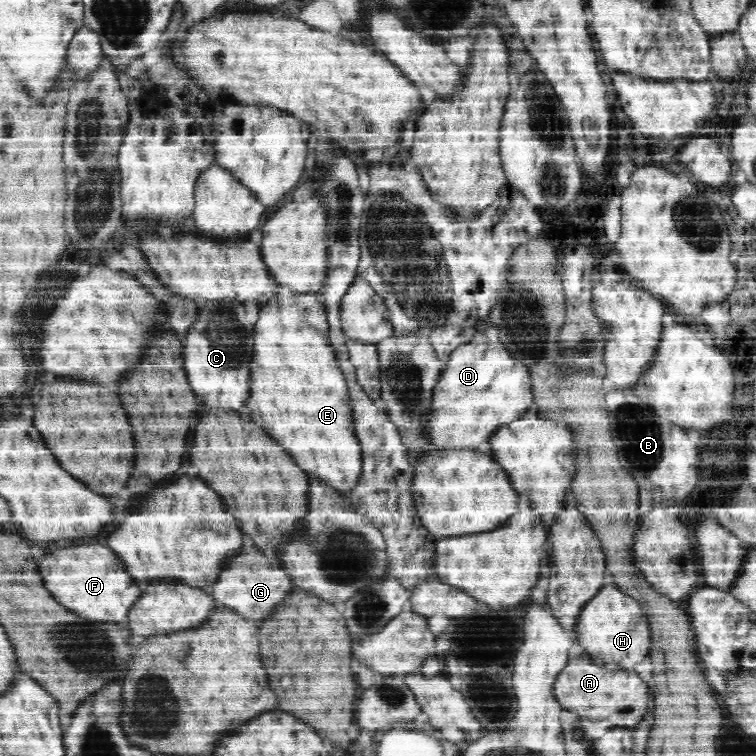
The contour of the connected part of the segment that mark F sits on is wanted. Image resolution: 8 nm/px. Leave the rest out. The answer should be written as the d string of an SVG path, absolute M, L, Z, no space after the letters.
M76 546L64 548L40 562L40 572L44 572L47 588L64 606L93 620L120 622L124 620L132 606L142 596L142 590L136 586L136 580L126 572L124 562L108 546Z

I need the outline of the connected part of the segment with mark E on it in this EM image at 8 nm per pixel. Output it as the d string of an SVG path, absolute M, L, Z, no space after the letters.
M286 288L280 300L272 300L260 312L256 333L252 368L252 400L248 410L254 423L260 424L281 444L312 481L328 485L348 496L359 483L363 471L363 445L356 436L354 409L350 404L347 375L338 364L338 349L331 340L331 325L327 305L319 294L298 294Z

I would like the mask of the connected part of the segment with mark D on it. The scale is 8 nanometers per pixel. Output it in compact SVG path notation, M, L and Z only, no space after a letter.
M494 331L477 332L474 338L460 345L452 354L443 375L435 388L436 412L431 412L431 436L434 450L468 449L488 441L500 427L518 420L535 408L534 384L531 372L518 357L513 358L504 347L503 341Z

